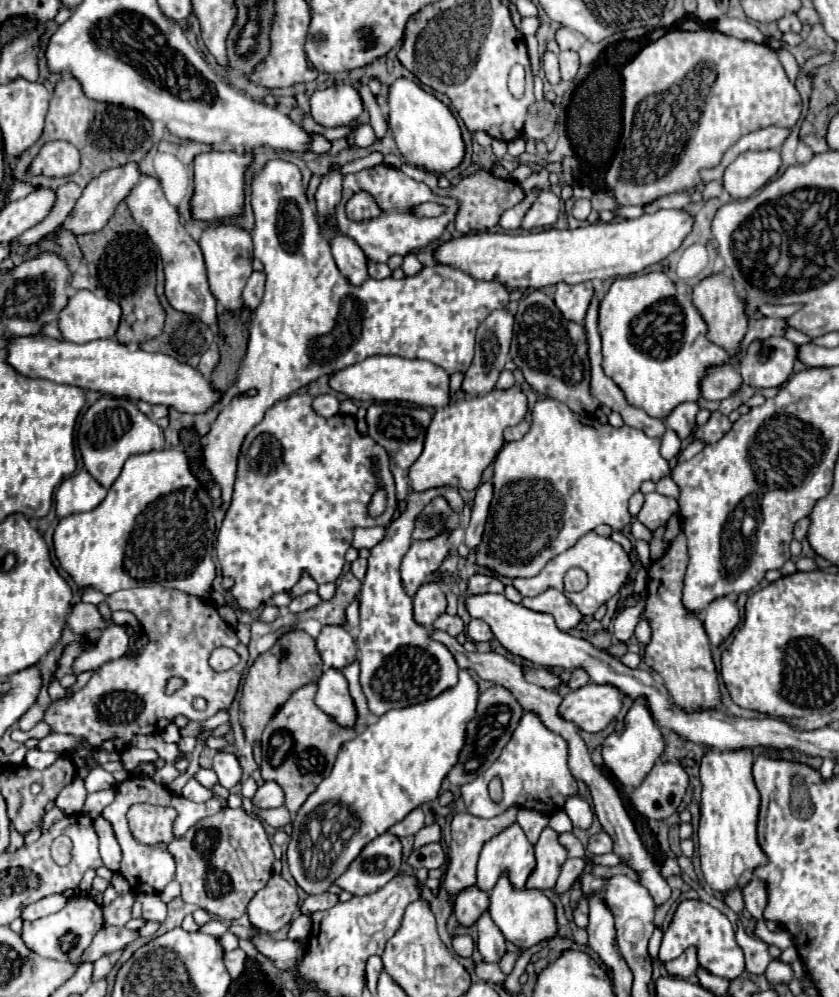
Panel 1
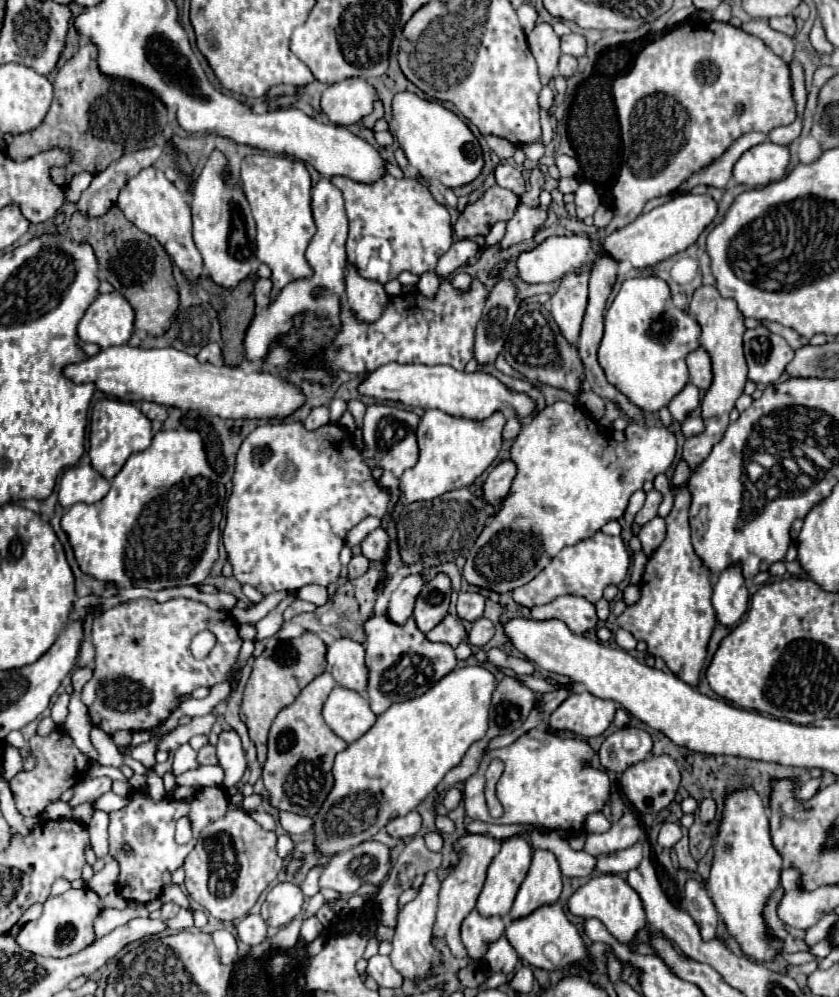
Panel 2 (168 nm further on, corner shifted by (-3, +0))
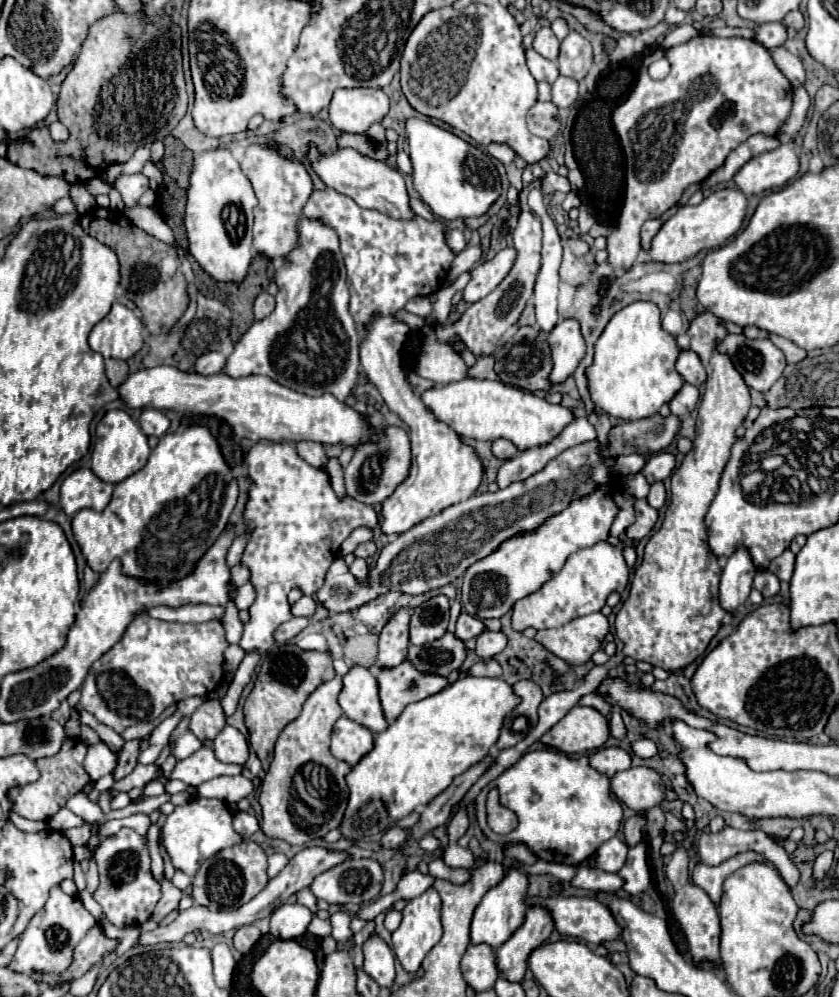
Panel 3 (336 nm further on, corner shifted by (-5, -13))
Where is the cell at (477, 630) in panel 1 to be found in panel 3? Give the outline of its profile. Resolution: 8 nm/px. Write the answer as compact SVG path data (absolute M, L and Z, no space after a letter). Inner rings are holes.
M483 631L479 637L477 637L477 647L475 647L475 653L481 657L481 659L491 659L495 657L497 653L501 653L507 645L507 637L503 633L493 633L493 631Z

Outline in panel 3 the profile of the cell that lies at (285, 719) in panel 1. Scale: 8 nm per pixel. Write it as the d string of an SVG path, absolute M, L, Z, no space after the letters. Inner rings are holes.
M339 675L335 679L319 685L303 703L301 715L279 733L279 739L275 743L275 755L273 755L271 767L261 783L261 795L259 795L259 803L263 807L261 829L267 837L277 837L287 843L305 845L307 841L321 839L327 831L337 829L343 819L343 811L345 811L347 795L349 795L347 785L345 785L345 775L349 773L351 767L345 761L335 759L329 751L333 723L343 713L337 703L339 691L341 691ZM297 775L303 775L305 779L309 779L309 783L321 785L319 795L317 795L317 799L321 799L325 803L321 815L313 815L313 809L305 801L301 801L299 797L293 797L291 787L293 787L293 781ZM313 777L321 777L321 781L311 781Z

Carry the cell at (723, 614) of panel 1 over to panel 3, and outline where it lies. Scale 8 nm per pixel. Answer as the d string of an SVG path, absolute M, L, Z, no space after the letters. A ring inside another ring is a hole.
M737 549L729 559L721 575L719 603L727 613L735 613L739 605L749 599L753 589L755 567L747 549Z

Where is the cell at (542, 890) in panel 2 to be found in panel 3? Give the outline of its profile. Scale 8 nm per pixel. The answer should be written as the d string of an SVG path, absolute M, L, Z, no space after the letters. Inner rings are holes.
M531 905L523 925L497 949L499 973L509 981L521 981L527 969L529 953L545 943L553 933L553 915L545 905Z

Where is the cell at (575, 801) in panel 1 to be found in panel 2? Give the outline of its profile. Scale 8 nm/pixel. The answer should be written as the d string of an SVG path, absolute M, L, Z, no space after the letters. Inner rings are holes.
M591 814L587 818L587 824L585 824L585 830L587 832L605 832L607 828L611 828L611 822L603 816L603 814Z

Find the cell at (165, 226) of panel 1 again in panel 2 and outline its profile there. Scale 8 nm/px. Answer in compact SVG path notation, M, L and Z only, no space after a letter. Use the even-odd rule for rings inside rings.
M149 166L143 168L137 176L129 178L123 190L119 192L117 206L123 210L129 222L133 222L139 230L155 236L165 246L169 256L175 260L175 264L183 270L183 274L189 280L197 280L201 276L203 260L191 236L191 210L185 202L183 192L177 186L173 186L161 170Z

